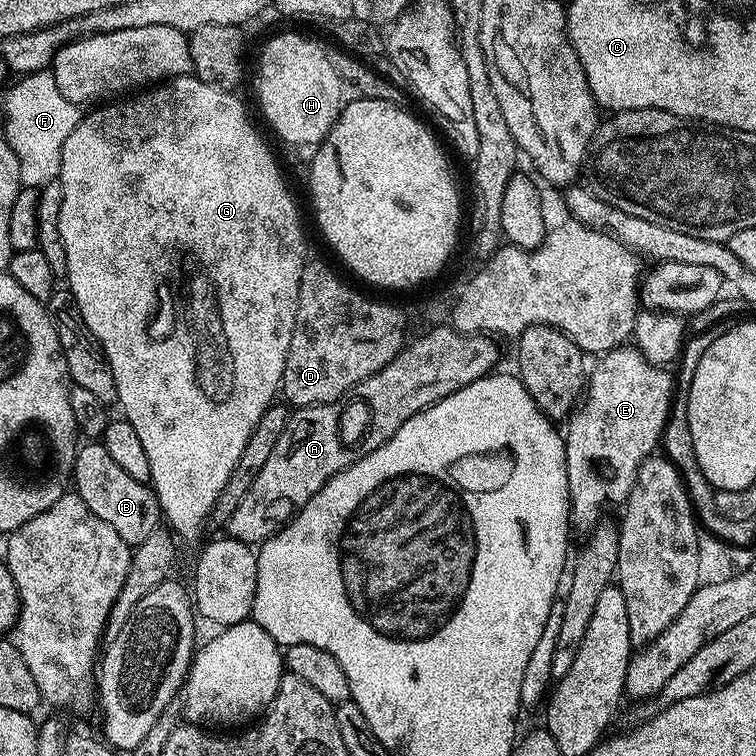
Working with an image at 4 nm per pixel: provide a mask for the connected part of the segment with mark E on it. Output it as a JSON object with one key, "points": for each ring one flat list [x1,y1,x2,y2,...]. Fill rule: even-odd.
{"points":[[635,346,613,348,612,351,603,353,597,360,600,361,597,362,596,369,593,372,591,369,590,375,587,377,586,391,582,397,582,403,567,421,566,427,568,427,568,432,566,428,566,431,563,433,564,449,566,450,566,478,568,479,568,515,571,527,575,531,577,528,581,534,593,532,596,529,596,525,605,519,604,508,610,507,611,504,616,504,616,506,623,505,624,501,627,500,630,490,636,481,638,466,647,456,653,455,661,443,664,434,664,424,668,420,669,412,672,411,672,398,674,395,673,373,667,367,651,364]]}

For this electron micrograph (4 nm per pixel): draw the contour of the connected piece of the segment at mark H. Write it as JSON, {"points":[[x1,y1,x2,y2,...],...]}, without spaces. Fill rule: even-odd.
{"points":[[284,32,281,36,270,37,260,52,260,61,256,64,256,96,260,99,260,112,265,122,288,144,308,149,318,146,330,134,342,110,346,110,350,102,381,100,391,104,405,103,403,94,386,77,367,68,363,59,345,52,339,46,328,44,311,40,308,36,299,36,296,32]]}

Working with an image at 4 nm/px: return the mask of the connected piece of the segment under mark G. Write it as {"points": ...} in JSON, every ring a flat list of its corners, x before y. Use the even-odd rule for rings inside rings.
{"points":[[189,74,157,83,119,102,101,103,89,111,92,112,89,116,88,113,81,115,78,126,70,130,70,138,66,138,66,146,62,146,62,166,58,177,62,186,62,210,58,214,55,232,62,238,66,250,67,291,114,374,114,386,118,386,116,404,124,411,121,412,123,419,134,426,146,450,152,479,150,487,160,504,163,523,181,541,199,538,204,520,206,524,211,517,212,507,226,482,230,482,230,474,234,474,234,466,238,466,238,458,242,458,250,434,254,434,254,426,258,426,262,414,266,414,281,391,286,354,290,350,290,338,294,338,294,322,298,314,298,286,306,263,304,228,300,225,296,200,267,142,256,133,243,102,236,94,232,90,215,88,213,84]]}

